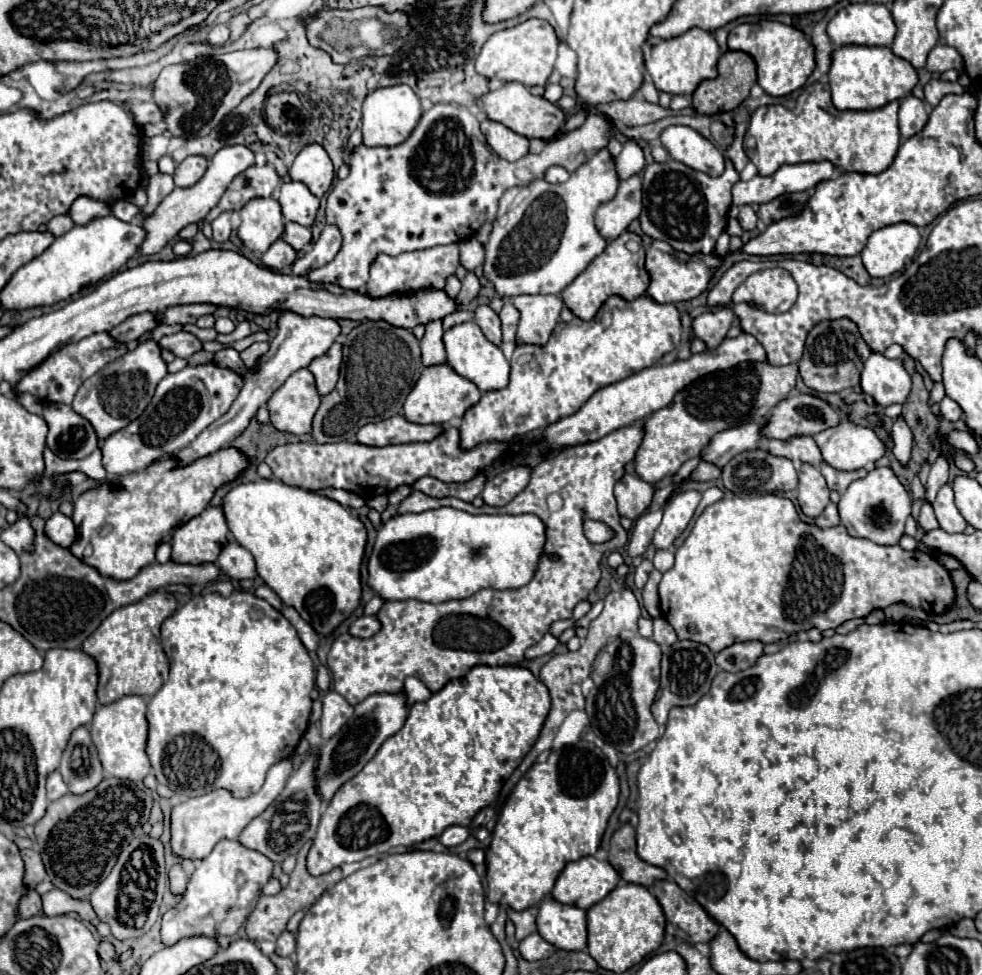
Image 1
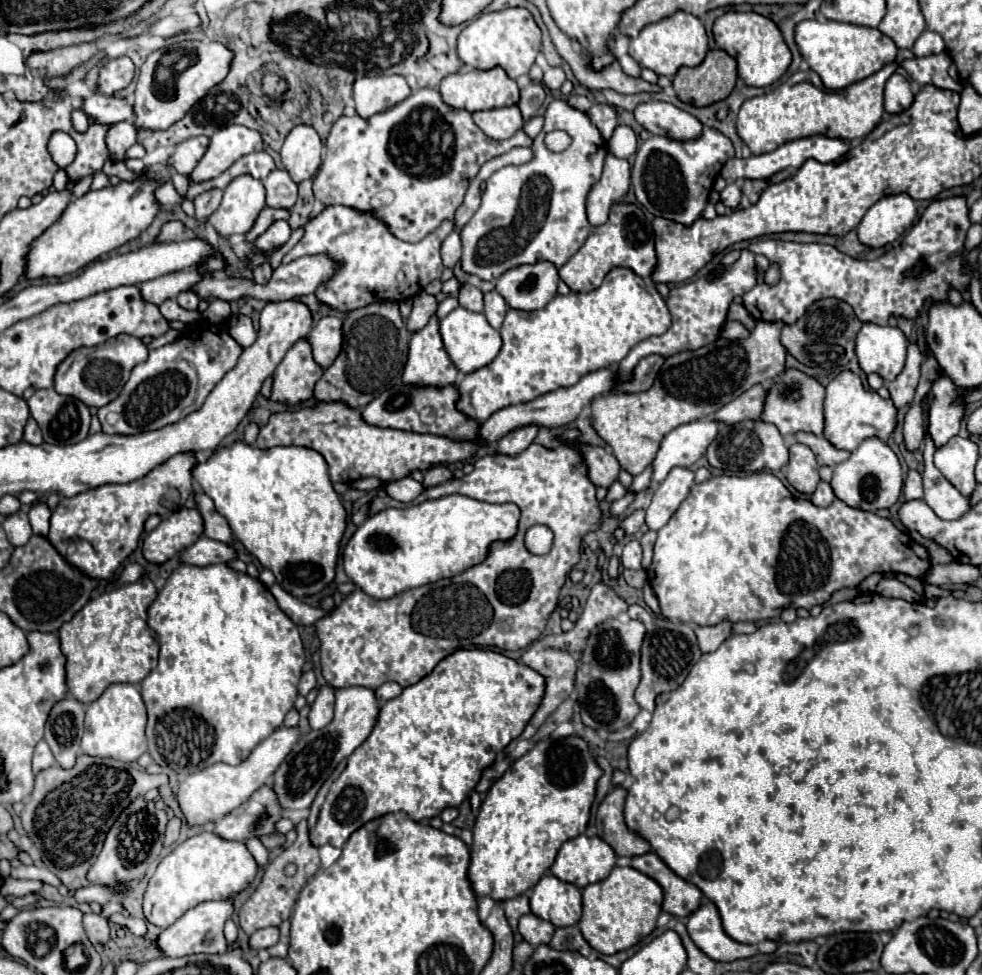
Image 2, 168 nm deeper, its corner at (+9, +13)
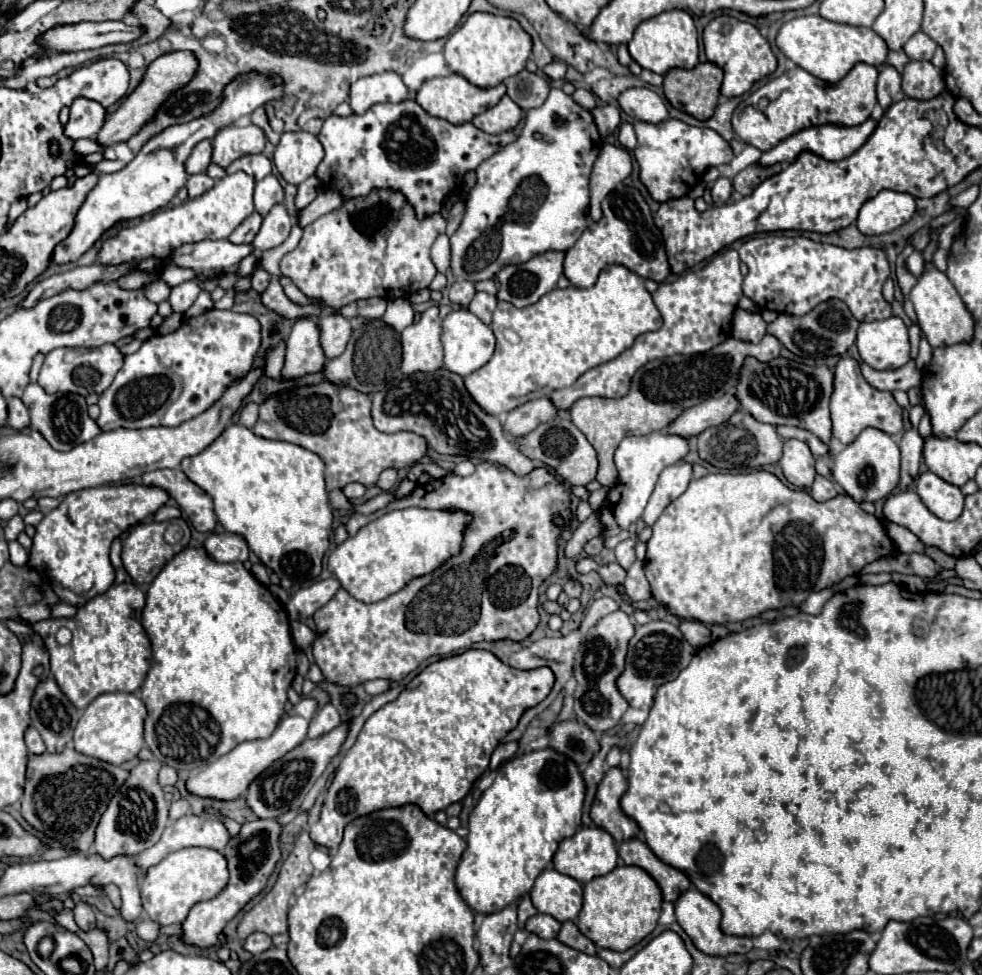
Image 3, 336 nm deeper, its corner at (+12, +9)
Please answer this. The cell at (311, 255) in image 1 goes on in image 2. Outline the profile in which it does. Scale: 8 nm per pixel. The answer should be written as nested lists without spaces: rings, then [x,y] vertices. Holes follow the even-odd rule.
[[[328,206],[306,224],[304,238],[284,256],[282,264],[312,254],[330,256],[330,260],[338,264],[338,270],[334,272],[334,278],[328,278],[322,288],[316,290],[316,298],[340,312],[350,312],[368,306],[370,302],[402,302],[402,298],[408,300],[412,294],[420,294],[432,280],[440,278],[444,270],[440,244],[452,230],[452,222],[444,220],[438,230],[432,230],[420,242],[408,244],[394,238],[374,214],[358,212],[348,206]]]

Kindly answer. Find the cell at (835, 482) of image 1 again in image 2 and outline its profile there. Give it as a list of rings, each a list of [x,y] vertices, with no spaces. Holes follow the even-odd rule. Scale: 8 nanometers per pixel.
[[[798,432],[794,434],[796,442],[802,442],[806,446],[810,446],[810,450],[816,454],[818,464],[826,464],[826,466],[836,466],[838,462],[844,462],[850,452],[848,450],[838,450],[832,442],[828,442],[824,436],[816,436],[816,434],[806,434],[806,432]]]

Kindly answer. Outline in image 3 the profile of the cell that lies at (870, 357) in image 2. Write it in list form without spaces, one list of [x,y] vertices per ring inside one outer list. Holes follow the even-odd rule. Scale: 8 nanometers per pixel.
[[[895,316],[879,322],[863,322],[857,330],[857,350],[861,354],[861,360],[873,370],[897,370],[909,362],[907,326]]]

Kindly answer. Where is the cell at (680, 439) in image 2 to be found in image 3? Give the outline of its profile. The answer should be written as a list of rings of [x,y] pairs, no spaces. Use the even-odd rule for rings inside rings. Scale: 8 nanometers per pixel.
[[[651,432],[647,436],[627,436],[619,444],[615,452],[615,466],[619,470],[619,484],[611,490],[605,508],[601,508],[601,522],[605,524],[603,536],[615,536],[617,532],[629,528],[629,524],[637,522],[647,506],[647,500],[657,484],[657,478],[663,468],[677,464],[689,454],[689,438],[667,434],[667,432]]]

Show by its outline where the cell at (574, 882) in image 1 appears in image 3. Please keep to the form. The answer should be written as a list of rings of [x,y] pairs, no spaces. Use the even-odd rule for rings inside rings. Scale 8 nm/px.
[[[593,826],[593,828],[581,828],[575,832],[575,836],[565,838],[555,856],[553,856],[553,868],[565,876],[575,878],[581,884],[587,884],[589,880],[597,878],[597,876],[605,876],[609,874],[613,868],[617,866],[617,846],[615,840],[601,828]]]

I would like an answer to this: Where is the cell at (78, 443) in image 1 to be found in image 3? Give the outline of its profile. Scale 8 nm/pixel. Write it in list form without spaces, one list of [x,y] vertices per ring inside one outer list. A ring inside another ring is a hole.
[[[29,384],[21,396],[23,404],[29,408],[31,414],[31,426],[43,434],[43,438],[55,448],[55,450],[71,450],[81,442],[87,442],[95,438],[101,430],[87,414],[85,398],[79,394],[47,394],[39,384]]]

